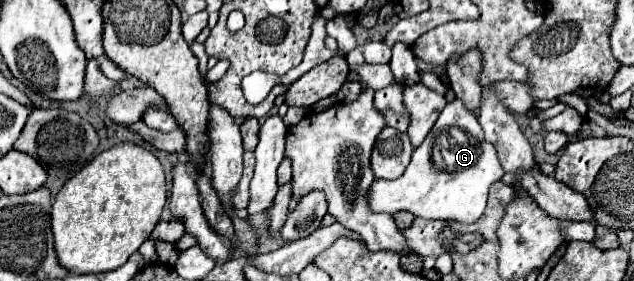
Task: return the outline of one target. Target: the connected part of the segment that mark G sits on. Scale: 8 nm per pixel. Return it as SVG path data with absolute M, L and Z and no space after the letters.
M454 99L444 107L422 145L414 149L404 175L394 181L376 179L370 185L368 209L372 213L394 215L398 211L408 211L422 219L474 223L486 209L490 185L500 181L504 173L496 149L484 141L476 115L466 109L460 99Z

